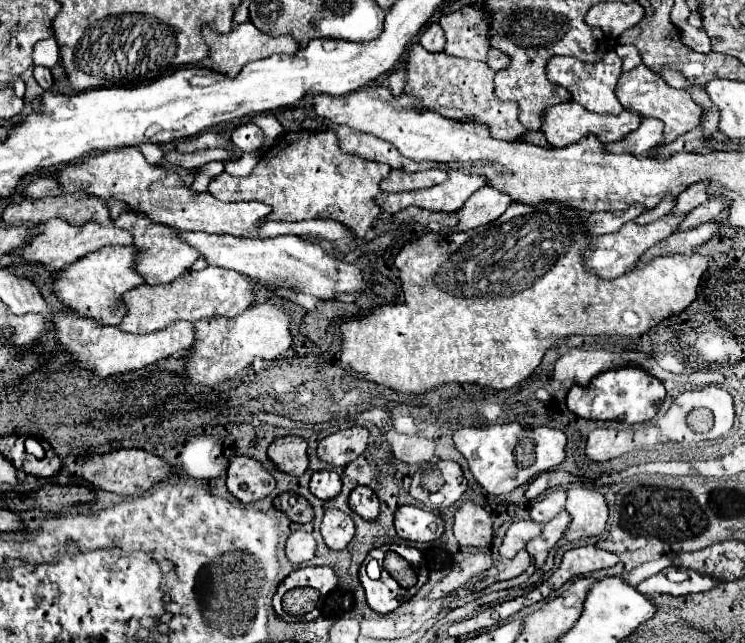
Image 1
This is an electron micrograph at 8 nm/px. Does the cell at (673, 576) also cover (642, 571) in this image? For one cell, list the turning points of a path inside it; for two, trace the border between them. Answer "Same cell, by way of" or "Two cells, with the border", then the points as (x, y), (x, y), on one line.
Two cells, with the border (656, 573), (659, 573), (660, 571), (662, 571), (662, 569), (665, 569), (666, 567), (669, 567), (671, 564), (674, 563)

